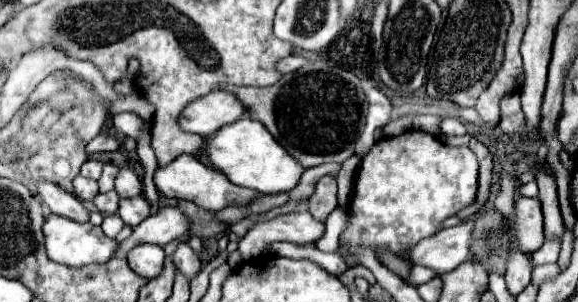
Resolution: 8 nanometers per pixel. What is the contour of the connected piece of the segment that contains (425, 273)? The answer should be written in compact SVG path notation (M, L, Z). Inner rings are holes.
M413 265L413 271L411 271L411 281L413 283L427 283L429 279L433 279L433 277L437 277L437 273L433 271L433 269L429 269L429 267L421 267L421 265Z

